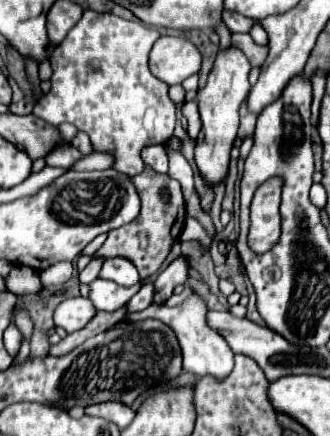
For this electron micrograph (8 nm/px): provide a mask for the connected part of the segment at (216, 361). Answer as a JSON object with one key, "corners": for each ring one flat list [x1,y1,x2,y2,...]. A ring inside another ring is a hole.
{"corners":[[192,295,190,299,186,299,182,305,178,307,168,307,166,303,158,303,158,305,150,305,148,309,144,311,138,311,138,313,128,313,126,319,128,321,142,321,142,319,148,319,148,317,154,317,154,319,160,319,164,321,166,325,170,325,176,335,178,335,178,341,180,341,180,347,182,347,182,355,184,355,184,369,194,373,196,377,214,377,218,381,226,379,232,369,234,369,234,353,232,349,228,347,228,343,222,339,222,335,218,335,216,331,212,331,206,323,206,303,198,297,198,295]]}

